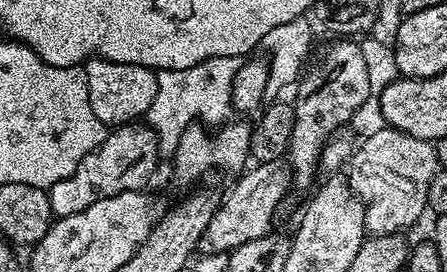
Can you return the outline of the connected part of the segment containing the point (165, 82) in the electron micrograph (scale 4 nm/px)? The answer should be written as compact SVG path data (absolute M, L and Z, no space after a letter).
M217 56L184 70L162 70L157 73L156 98L152 98L152 106L146 111L144 120L158 134L159 153L173 154L180 136L190 124L206 120L226 122L231 119L232 86L239 67L239 57Z

